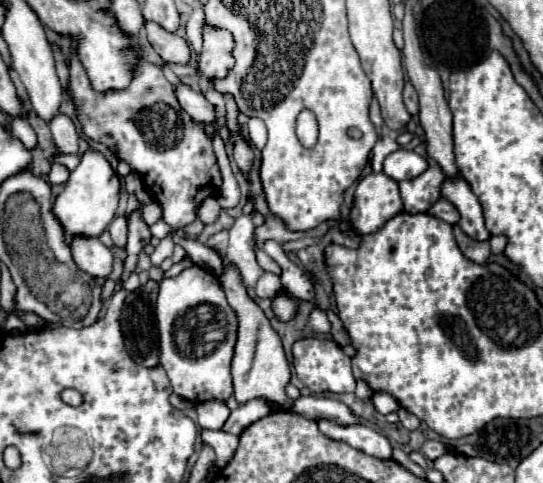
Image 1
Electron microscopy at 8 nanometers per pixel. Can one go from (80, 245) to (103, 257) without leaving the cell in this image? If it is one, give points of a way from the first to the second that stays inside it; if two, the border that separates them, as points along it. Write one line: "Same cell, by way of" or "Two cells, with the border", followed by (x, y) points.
Same cell, by way of (88, 244)

